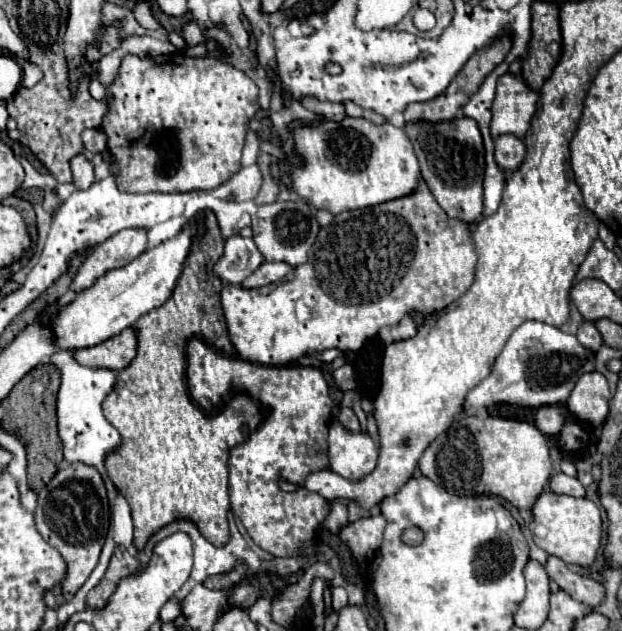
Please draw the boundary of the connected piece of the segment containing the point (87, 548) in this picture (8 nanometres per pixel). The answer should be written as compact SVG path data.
M65 463L57 475L39 491L35 523L43 539L51 543L67 561L67 577L61 583L65 601L69 601L75 591L79 591L79 587L87 581L87 575L91 575L95 569L109 521L111 511L105 483L99 471L87 463Z

